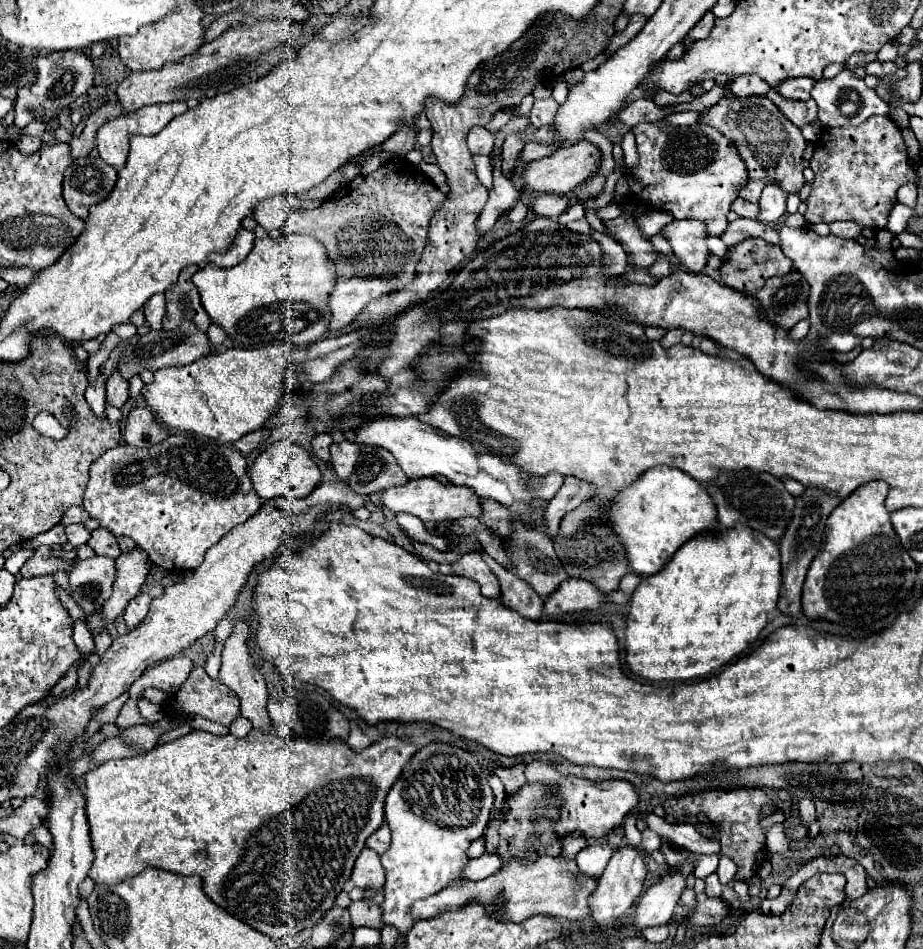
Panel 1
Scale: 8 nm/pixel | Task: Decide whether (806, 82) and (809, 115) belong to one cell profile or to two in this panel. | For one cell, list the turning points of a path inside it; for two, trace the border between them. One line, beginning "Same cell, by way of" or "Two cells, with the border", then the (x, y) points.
Two cells, with the border (776, 88), (776, 91), (779, 91), (782, 94), (782, 97), (785, 97), (786, 99), (808, 101), (808, 99), (811, 98)

